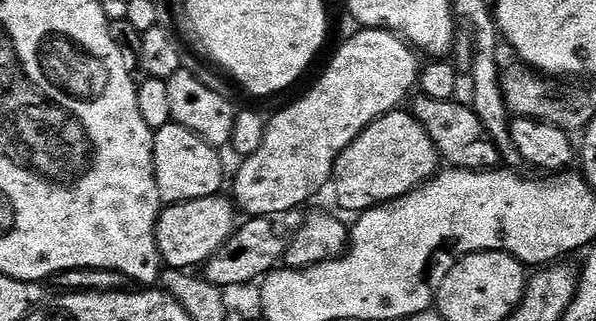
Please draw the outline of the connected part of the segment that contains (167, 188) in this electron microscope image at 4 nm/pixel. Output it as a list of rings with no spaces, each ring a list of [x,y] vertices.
[[[177,123],[154,129],[153,163],[159,199],[164,205],[184,204],[197,198],[220,195],[223,184],[223,160],[220,149],[206,144],[197,134]]]

